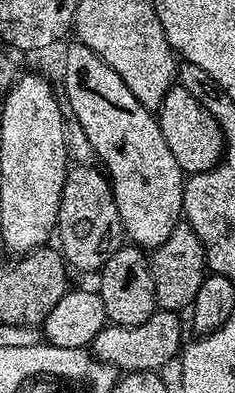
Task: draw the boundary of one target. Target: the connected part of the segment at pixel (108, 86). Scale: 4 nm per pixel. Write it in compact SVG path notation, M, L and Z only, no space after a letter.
M73 43L65 53L65 97L72 120L83 127L87 143L95 147L97 161L113 186L124 236L146 251L158 249L182 220L186 174L167 148L156 116L131 95L127 83L91 47L80 43Z

